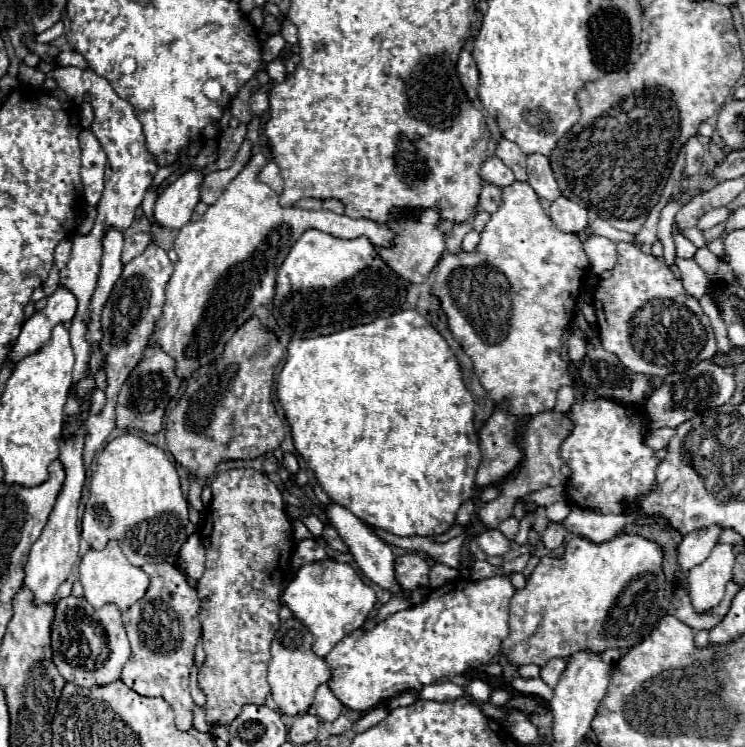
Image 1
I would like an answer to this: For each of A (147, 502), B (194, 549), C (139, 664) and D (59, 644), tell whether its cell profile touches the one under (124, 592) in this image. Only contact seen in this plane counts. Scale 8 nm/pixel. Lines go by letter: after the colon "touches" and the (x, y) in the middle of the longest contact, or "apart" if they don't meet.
A: touches (121, 550)
B: apart
C: touches (144, 592)
D: touches (102, 606)

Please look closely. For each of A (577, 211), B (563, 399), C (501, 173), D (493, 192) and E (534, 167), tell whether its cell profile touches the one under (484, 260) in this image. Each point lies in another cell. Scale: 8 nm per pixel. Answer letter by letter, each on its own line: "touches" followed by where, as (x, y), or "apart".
A: touches (555, 227)
B: touches (557, 393)
C: touches (510, 185)
D: touches (499, 203)
E: touches (535, 191)

